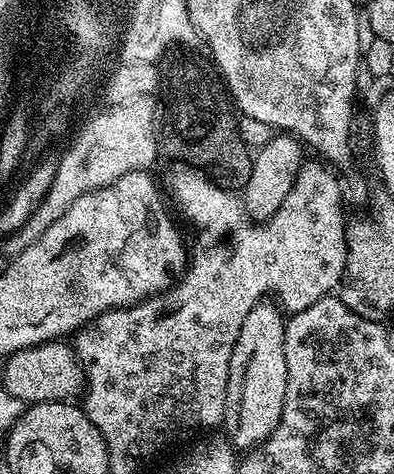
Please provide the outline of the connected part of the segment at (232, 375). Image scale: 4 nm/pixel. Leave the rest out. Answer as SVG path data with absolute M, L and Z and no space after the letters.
M274 301L258 302L245 316L237 332L237 344L229 360L229 380L225 388L225 412L221 423L226 437L239 452L250 452L277 428L285 408L289 368L285 364L287 318Z

